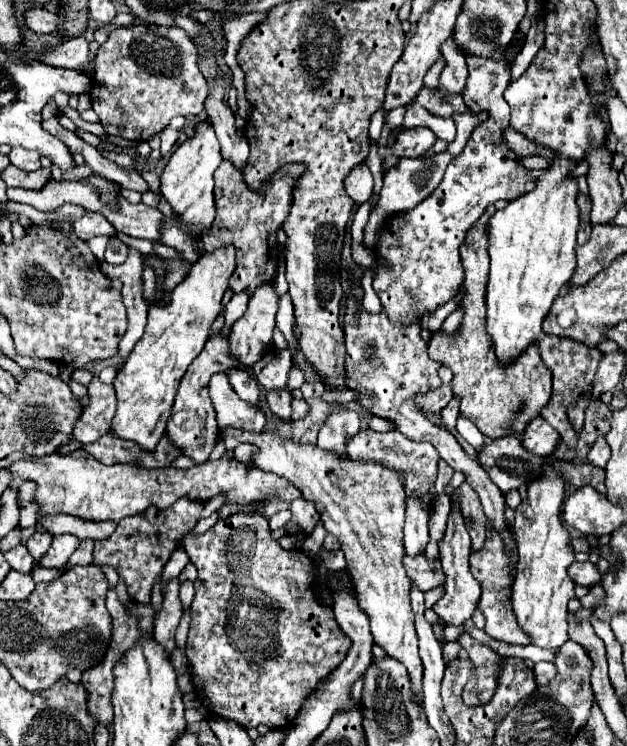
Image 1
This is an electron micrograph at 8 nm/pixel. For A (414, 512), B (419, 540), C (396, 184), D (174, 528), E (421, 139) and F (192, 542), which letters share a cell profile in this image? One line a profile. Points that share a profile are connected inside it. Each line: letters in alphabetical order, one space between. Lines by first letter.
A B
C
D
E
F

